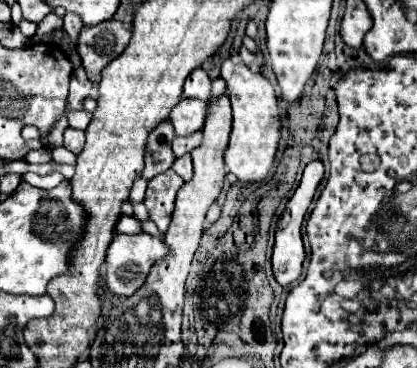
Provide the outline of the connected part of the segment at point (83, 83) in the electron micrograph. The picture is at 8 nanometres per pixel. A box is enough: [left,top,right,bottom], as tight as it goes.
[68,69,94,109]

